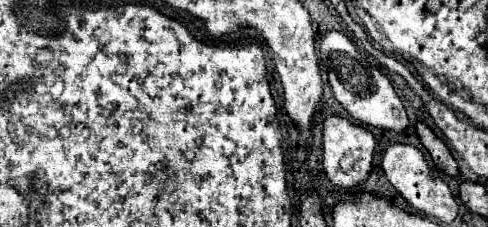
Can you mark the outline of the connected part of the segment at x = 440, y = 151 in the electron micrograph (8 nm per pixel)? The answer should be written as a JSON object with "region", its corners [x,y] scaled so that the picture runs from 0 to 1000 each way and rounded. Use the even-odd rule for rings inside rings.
{"region":[[[855,537],[855,546],[850,546],[850,573],[855,573],[855,599],[859,599],[863,634],[867,634],[867,643],[875,652],[875,670],[883,678],[891,740],[895,740],[900,758],[916,767],[916,775],[936,775],[936,767],[941,767],[936,714],[932,714],[924,661],[916,652],[916,634],[904,626],[904,617],[887,590],[887,573],[883,573],[875,546],[867,546],[867,537]]]}

